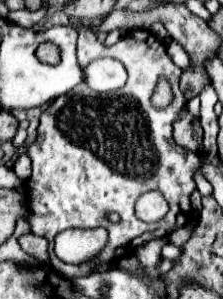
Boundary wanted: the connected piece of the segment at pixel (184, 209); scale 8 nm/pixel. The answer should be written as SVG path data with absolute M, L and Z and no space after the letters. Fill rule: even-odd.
M132 29L118 41L118 61L128 69L128 83L116 93L94 93L81 83L66 95L54 99L40 117L38 139L28 147L32 159L32 185L30 179L26 183L28 211L32 213L28 215L30 231L48 239L50 265L66 279L90 275L92 263L116 261L150 239L170 235L184 227L192 213L190 195L196 189L194 173L202 167L202 155L178 147L172 139L172 123L184 105L184 95L179 87L182 69L173 63L165 45L152 33L150 39L137 33L150 31ZM160 76L169 78L174 95L172 103L164 109L154 107L150 101ZM146 191L160 191L170 205L166 217L156 223L142 223L134 215L134 203ZM108 211L120 213L120 223L106 221L104 213ZM96 227L108 231L108 243L96 259L82 265L70 265L56 257L54 237L60 231Z

